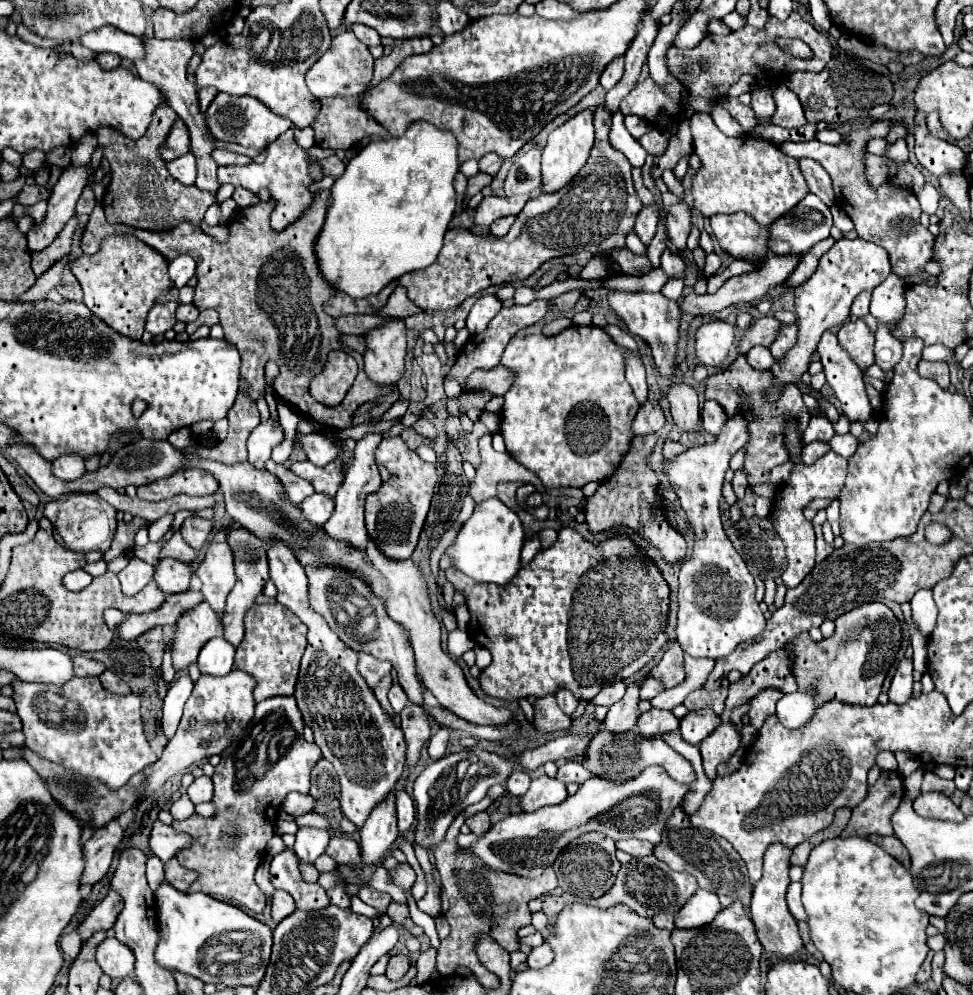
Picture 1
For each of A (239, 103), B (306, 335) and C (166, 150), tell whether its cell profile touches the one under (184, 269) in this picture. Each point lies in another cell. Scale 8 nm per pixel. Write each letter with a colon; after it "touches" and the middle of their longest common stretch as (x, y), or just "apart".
A: apart
B: touches (191, 256)
C: apart

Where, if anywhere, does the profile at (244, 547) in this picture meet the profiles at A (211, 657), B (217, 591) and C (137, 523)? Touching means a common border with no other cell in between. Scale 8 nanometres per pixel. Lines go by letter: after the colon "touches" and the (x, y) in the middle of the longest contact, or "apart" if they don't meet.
A: touches (229, 642)
B: touches (235, 575)
C: apart

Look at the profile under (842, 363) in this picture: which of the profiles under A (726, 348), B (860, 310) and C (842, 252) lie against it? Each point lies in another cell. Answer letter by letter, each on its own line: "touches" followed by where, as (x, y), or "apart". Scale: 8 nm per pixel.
A: apart
B: apart
C: touches (821, 337)

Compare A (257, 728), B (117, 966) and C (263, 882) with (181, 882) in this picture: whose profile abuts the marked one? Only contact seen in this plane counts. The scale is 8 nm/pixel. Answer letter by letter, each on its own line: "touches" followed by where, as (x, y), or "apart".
A: touches (190, 869)
B: apart
C: apart

